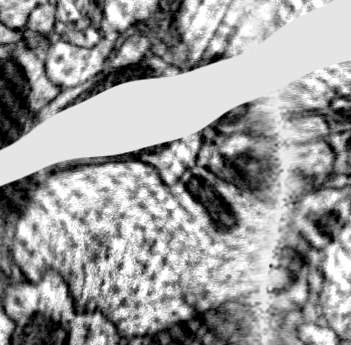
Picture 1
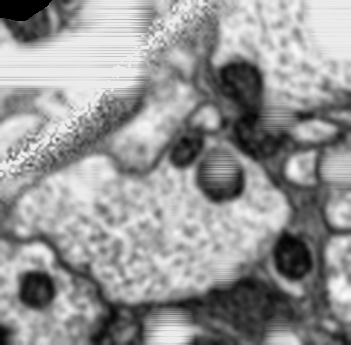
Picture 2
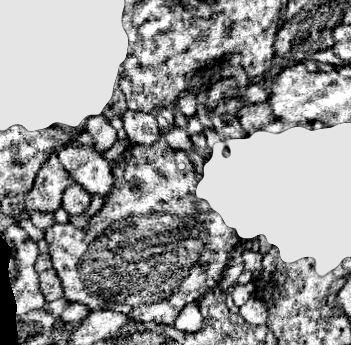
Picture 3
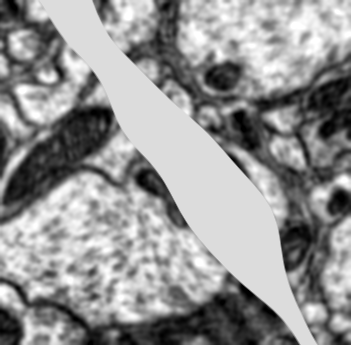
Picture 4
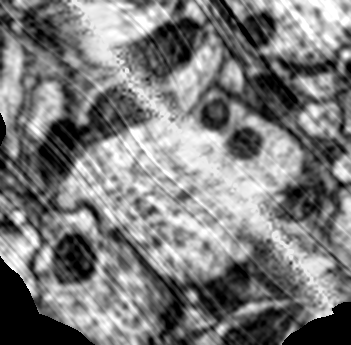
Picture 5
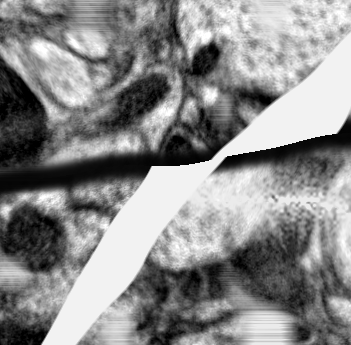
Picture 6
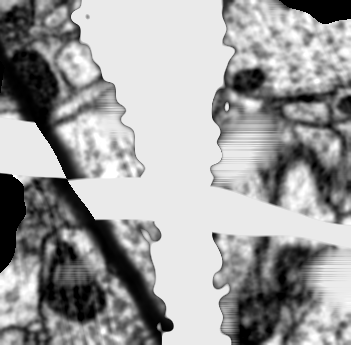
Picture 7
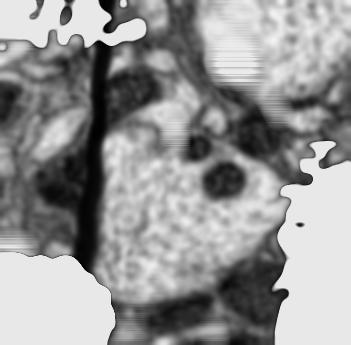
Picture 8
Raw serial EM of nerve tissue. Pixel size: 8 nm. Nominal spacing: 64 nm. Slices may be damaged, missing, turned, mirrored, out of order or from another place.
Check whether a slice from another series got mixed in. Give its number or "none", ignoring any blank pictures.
3

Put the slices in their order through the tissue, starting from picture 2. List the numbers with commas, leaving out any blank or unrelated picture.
2, 8, 5, 4, 1, 6, 7

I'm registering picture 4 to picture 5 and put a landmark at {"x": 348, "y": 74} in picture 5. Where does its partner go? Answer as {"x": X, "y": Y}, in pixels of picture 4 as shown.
{"x": 311, "y": 107}

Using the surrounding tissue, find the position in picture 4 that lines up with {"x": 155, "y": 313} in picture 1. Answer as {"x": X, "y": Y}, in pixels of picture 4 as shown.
{"x": 137, "y": 302}

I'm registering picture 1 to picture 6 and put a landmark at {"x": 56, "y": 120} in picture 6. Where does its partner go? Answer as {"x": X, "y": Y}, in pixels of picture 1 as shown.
{"x": 42, "y": 99}

